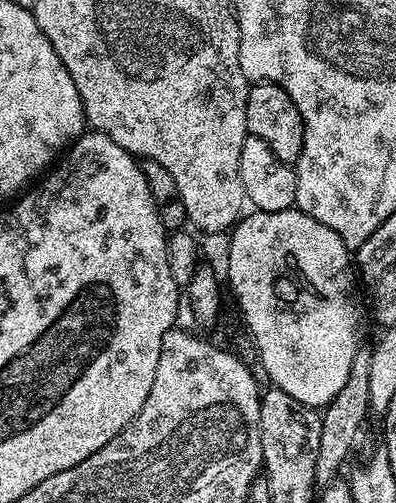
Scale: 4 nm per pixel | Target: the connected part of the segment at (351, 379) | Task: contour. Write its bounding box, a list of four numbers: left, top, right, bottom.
[316,346,372,484]

